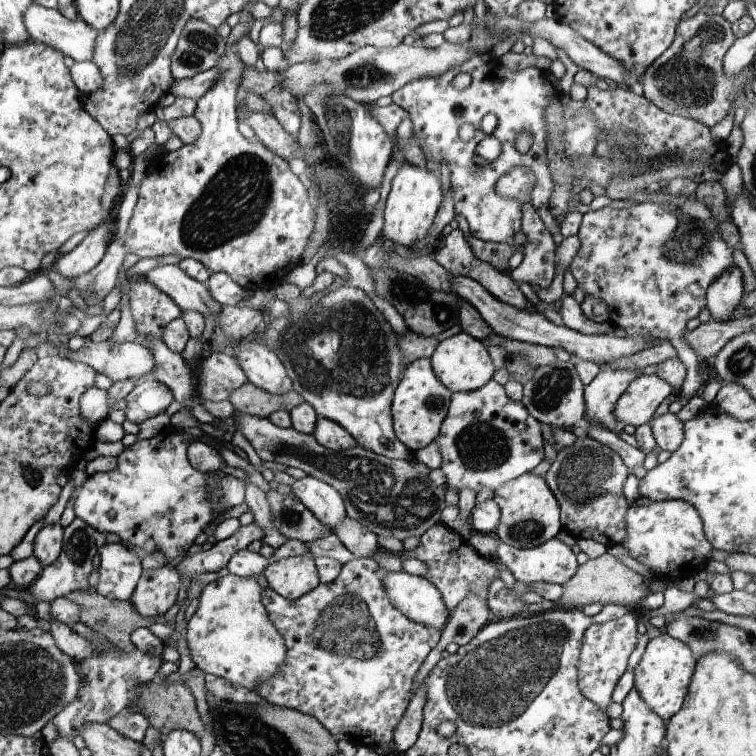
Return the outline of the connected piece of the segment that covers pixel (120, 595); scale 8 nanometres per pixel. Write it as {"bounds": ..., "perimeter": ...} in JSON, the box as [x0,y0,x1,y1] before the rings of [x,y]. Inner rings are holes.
{"bounds":[96,543,143,601],"perimeter":[[[122,543],[105,544],[97,549],[100,556],[100,565],[98,568],[98,584],[96,584],[96,593],[106,596],[112,600],[130,601],[132,592],[138,584],[143,568],[140,563],[141,558],[136,556],[132,550]]]}

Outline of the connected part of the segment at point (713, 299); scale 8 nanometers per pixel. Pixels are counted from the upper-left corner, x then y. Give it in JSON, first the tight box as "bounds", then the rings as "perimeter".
{"bounds":[705,268,744,322],"perimeter":[[[734,268],[718,276],[714,283],[710,284],[708,294],[706,294],[705,306],[710,311],[710,319],[726,322],[734,318],[734,310],[738,308],[744,296],[740,268]]]}

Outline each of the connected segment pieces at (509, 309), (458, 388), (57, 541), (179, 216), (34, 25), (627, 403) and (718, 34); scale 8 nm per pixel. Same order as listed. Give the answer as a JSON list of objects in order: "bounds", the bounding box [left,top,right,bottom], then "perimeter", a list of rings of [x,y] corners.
[{"bounds":[452,276,650,364],"perimeter":[[[468,276],[452,278],[452,290],[460,298],[464,298],[468,304],[472,304],[478,310],[480,316],[488,323],[488,326],[505,339],[520,340],[522,342],[530,342],[530,344],[543,344],[553,349],[560,348],[570,355],[576,354],[578,358],[591,360],[598,364],[608,364],[608,362],[612,362],[616,358],[632,356],[632,354],[649,348],[650,340],[646,340],[642,336],[586,335],[572,330],[566,325],[558,326],[548,321],[543,313],[536,312],[533,307],[527,310],[518,310],[516,306],[506,304],[506,302],[496,298],[496,296],[492,296],[480,282],[476,282],[476,280]]]},{"bounds":[429,331,497,393],"perimeter":[[[464,331],[443,340],[429,359],[433,362],[433,370],[441,379],[442,384],[453,393],[478,390],[489,383],[497,372],[490,359],[488,347],[483,341]]]},{"bounds":[33,521,65,568],"perimeter":[[[47,521],[33,542],[34,558],[40,560],[43,568],[52,566],[62,554],[62,544],[65,544],[62,542],[62,526]]]},{"bounds":[68,44,316,304],"perimeter":[[[238,44],[232,45],[231,49],[225,49],[224,54],[222,54],[222,57],[218,60],[217,67],[218,70],[220,70],[220,76],[218,76],[217,83],[213,84],[213,88],[210,88],[210,91],[206,92],[205,96],[202,96],[202,99],[197,100],[196,110],[194,110],[194,116],[201,124],[202,134],[200,134],[200,138],[198,138],[194,144],[183,145],[176,151],[162,151],[156,153],[150,159],[145,177],[142,179],[141,185],[139,186],[138,201],[132,212],[128,230],[126,230],[126,236],[124,236],[122,240],[114,238],[105,250],[105,255],[102,257],[102,260],[100,260],[92,270],[88,270],[88,272],[84,272],[84,274],[80,274],[80,276],[72,276],[72,278],[68,278],[71,283],[70,294],[77,299],[77,301],[83,299],[84,296],[92,296],[95,303],[102,304],[106,295],[112,288],[114,288],[115,284],[117,284],[116,282],[119,278],[118,272],[120,272],[120,268],[122,268],[122,264],[124,264],[124,260],[126,260],[128,254],[136,254],[140,259],[154,258],[154,256],[164,256],[169,254],[179,257],[180,260],[193,258],[194,260],[199,260],[202,264],[205,264],[207,268],[212,270],[212,272],[223,272],[230,276],[238,286],[254,291],[257,289],[270,290],[275,285],[279,285],[294,267],[302,264],[302,252],[306,250],[308,240],[310,240],[310,234],[314,232],[314,218],[316,218],[316,214],[314,213],[314,203],[308,197],[307,186],[304,186],[298,175],[292,172],[288,165],[288,161],[285,161],[277,153],[273,153],[260,141],[253,143],[253,140],[246,139],[240,131],[238,131],[239,120],[237,117],[238,107],[236,96],[244,74],[244,62],[242,62],[242,58],[240,58]]]},{"bounds":[24,3,99,63],"perimeter":[[[34,3],[24,12],[24,26],[26,26],[32,41],[41,42],[46,46],[58,49],[62,54],[73,58],[76,63],[92,61],[92,58],[94,58],[94,46],[96,46],[99,31],[80,18],[70,20],[56,8],[47,8]]]},{"bounds":[614,373,677,427],"perimeter":[[[656,373],[642,374],[632,380],[632,384],[617,401],[614,416],[625,424],[639,427],[650,421],[654,411],[666,399],[676,395],[677,390]]]},{"bounds":[640,12,754,128],"perimeter":[[[698,12],[686,17],[677,26],[672,46],[640,78],[643,95],[664,112],[694,119],[712,128],[726,116],[734,98],[745,92],[748,80],[754,80],[754,72],[730,77],[724,72],[726,53],[736,42],[730,22],[723,15]]]}]

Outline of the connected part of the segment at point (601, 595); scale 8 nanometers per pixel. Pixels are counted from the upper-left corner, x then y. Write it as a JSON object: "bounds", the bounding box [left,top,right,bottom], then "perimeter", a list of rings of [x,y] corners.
{"bounds":[555,553,649,609],"perimeter":[[[604,553],[595,559],[589,559],[578,567],[577,574],[563,584],[564,590],[560,600],[555,602],[562,608],[582,609],[587,604],[621,604],[632,608],[649,594],[646,577],[624,565],[615,556]]]}

